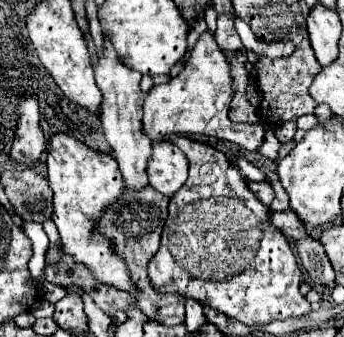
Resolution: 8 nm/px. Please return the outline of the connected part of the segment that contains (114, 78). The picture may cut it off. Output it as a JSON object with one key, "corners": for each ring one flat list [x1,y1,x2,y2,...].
{"corners":[[105,41,103,55,95,61,95,81,97,87,103,93,101,101,101,121,103,121,103,133,111,145,111,153,119,163,119,171,125,179,125,187,131,191,139,191,149,185,147,177,147,161,151,159,151,141,141,131,141,103,143,103,143,91,139,89,141,73,129,71,129,67,121,67,121,61,117,59,117,53,113,47,109,47,109,41]]}

